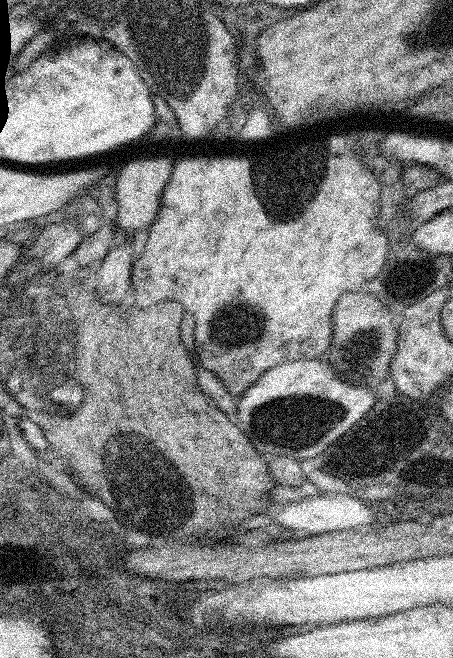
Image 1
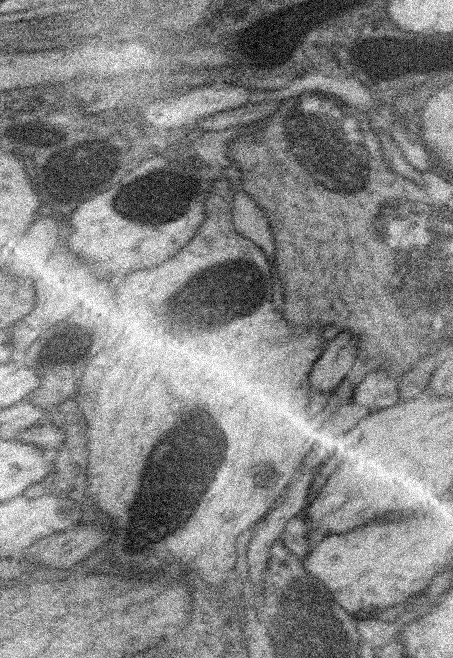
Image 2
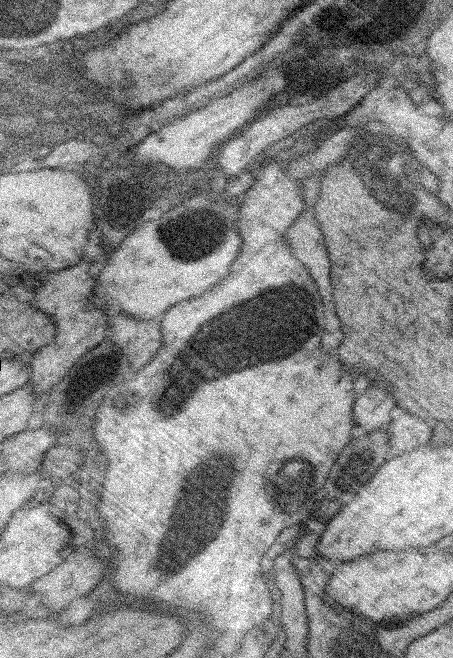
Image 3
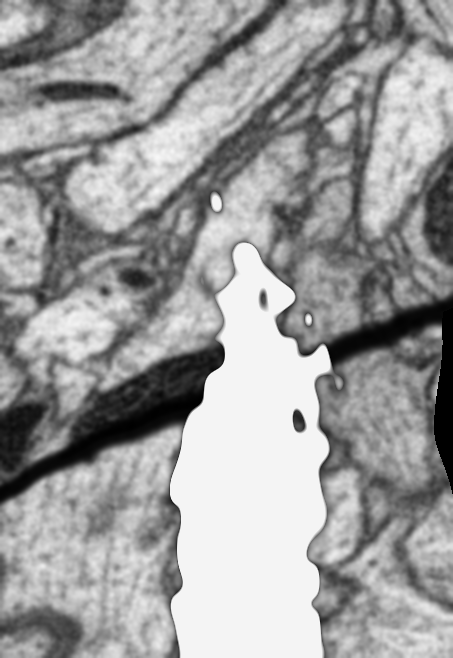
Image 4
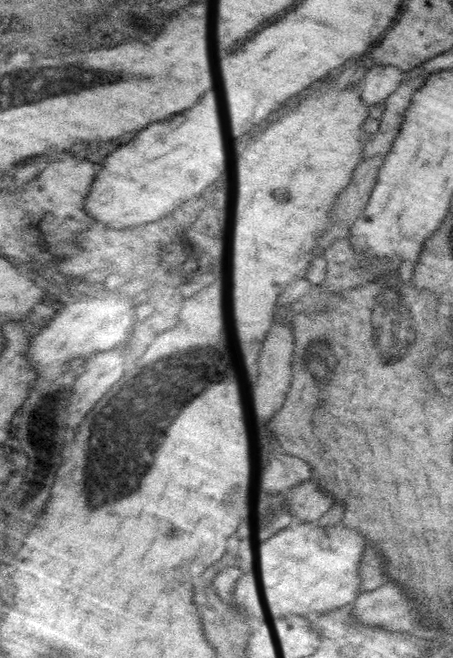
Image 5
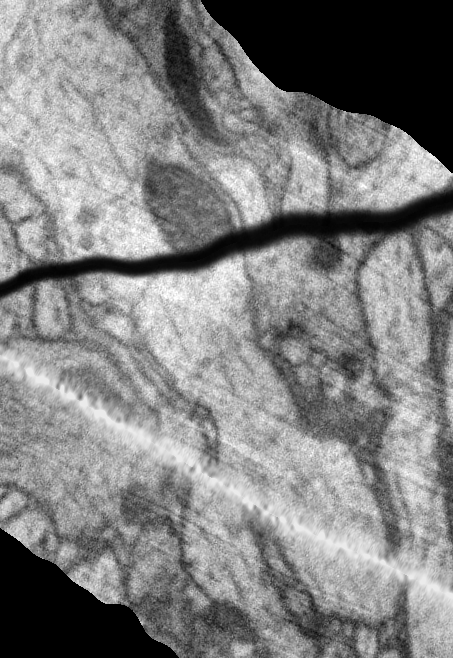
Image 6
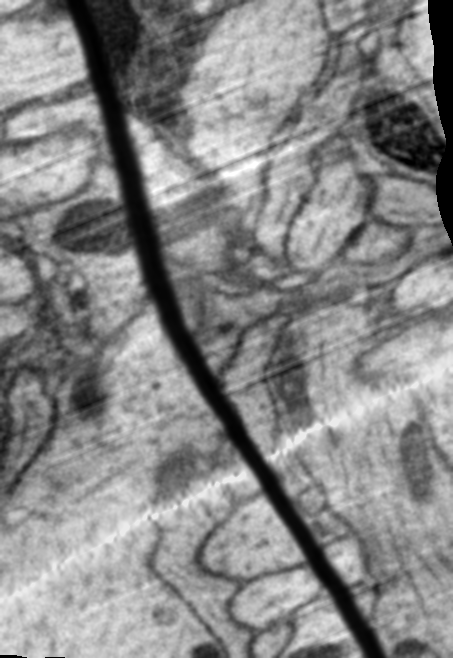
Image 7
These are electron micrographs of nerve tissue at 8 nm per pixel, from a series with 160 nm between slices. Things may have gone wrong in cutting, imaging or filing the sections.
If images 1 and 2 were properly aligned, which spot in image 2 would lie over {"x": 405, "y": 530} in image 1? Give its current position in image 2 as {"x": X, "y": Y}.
{"x": 67, "y": 79}

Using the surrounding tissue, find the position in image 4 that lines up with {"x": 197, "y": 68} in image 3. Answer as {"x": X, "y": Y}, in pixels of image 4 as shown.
{"x": 149, "y": 93}

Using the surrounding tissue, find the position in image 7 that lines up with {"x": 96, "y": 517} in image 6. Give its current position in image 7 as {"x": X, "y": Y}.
{"x": 391, "y": 293}

